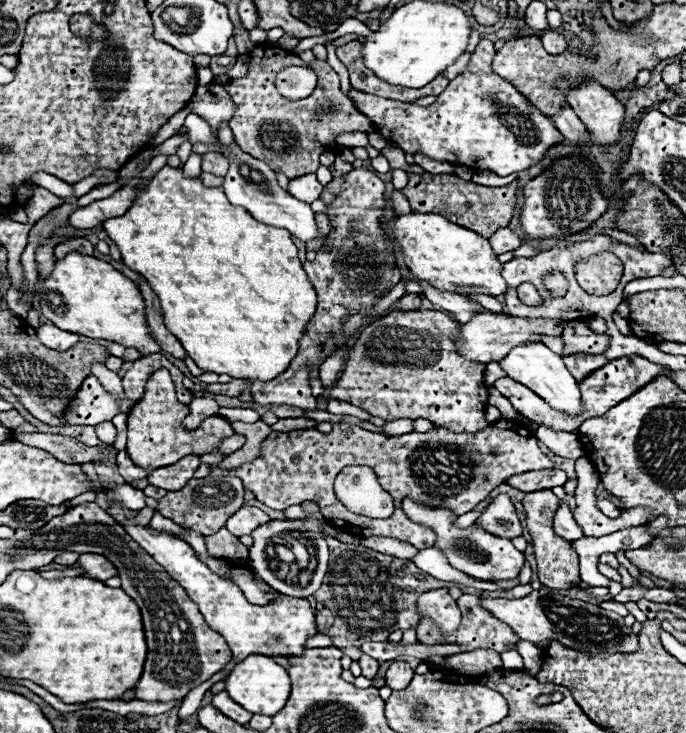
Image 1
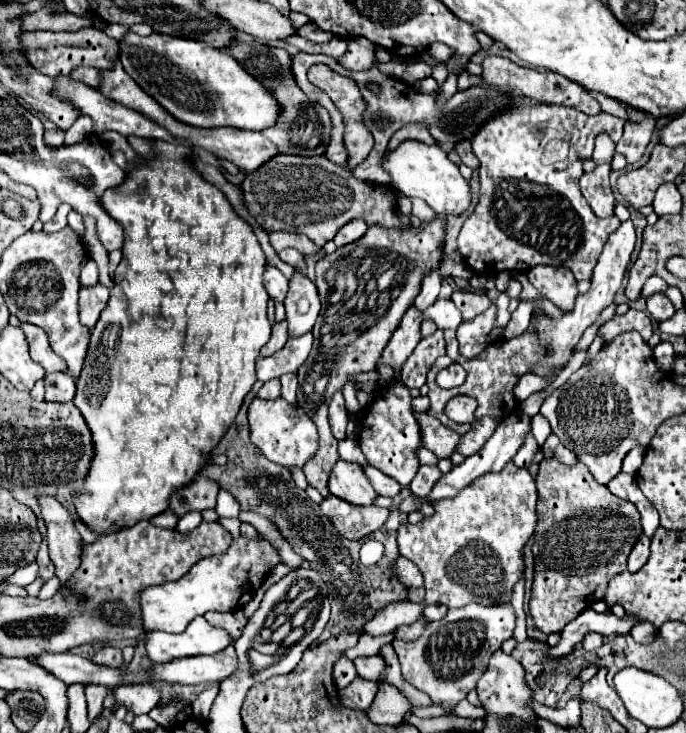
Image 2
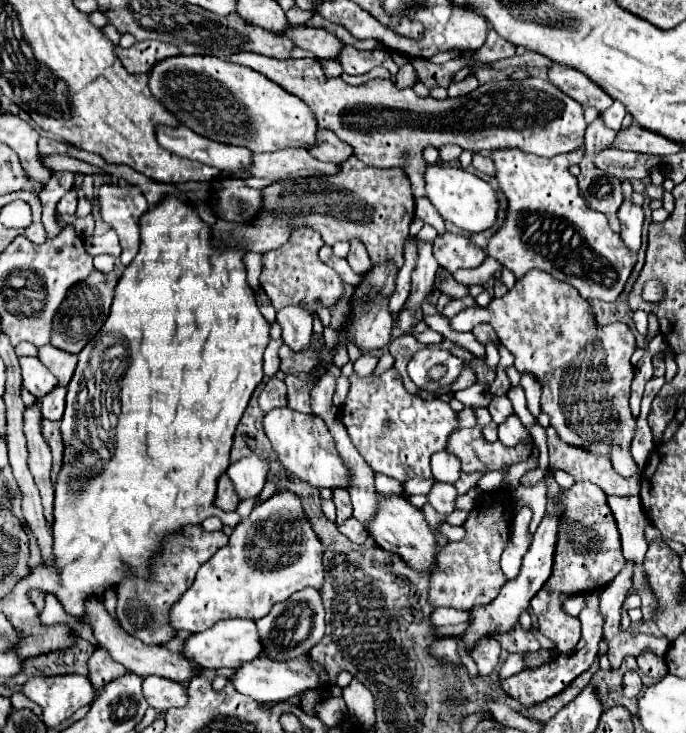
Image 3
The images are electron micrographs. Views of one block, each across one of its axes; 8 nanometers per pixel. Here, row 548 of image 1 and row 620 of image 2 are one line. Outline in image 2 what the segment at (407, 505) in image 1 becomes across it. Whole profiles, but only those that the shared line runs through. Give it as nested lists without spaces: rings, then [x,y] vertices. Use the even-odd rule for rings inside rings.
[[[466,604],[464,608],[448,610],[448,616],[444,620],[426,626],[418,640],[394,640],[392,646],[400,656],[404,680],[414,688],[426,692],[434,704],[444,706],[446,714],[454,714],[454,706],[464,700],[472,688],[476,688],[478,678],[484,674],[484,668],[488,668],[490,656],[500,648],[504,640],[512,638],[514,628],[516,612],[512,604],[486,608],[480,604]]]

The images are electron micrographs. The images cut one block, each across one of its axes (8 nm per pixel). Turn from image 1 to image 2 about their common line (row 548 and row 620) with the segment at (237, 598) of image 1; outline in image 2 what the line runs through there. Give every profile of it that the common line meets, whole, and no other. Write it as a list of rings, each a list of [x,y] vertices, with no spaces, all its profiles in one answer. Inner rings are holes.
[[[238,536],[232,540],[228,550],[224,554],[208,556],[196,562],[188,574],[184,574],[176,582],[166,582],[160,586],[146,588],[140,594],[142,600],[142,618],[144,618],[144,630],[164,630],[164,632],[184,632],[184,628],[196,618],[204,616],[206,612],[230,612],[240,606],[240,598],[244,594],[244,586],[248,582],[250,570],[254,566],[256,574],[270,574],[276,564],[280,564],[282,558],[278,556],[278,550],[262,536],[248,538]]]

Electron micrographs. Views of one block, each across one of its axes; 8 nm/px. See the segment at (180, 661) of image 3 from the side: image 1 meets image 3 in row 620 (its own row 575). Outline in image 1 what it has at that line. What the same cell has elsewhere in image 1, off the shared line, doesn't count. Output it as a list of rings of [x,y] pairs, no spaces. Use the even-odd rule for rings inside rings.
[[[80,554],[78,558],[80,568],[86,570],[86,574],[94,580],[108,580],[112,576],[116,576],[116,566],[112,566],[112,562],[108,562],[104,556],[100,554]]]

